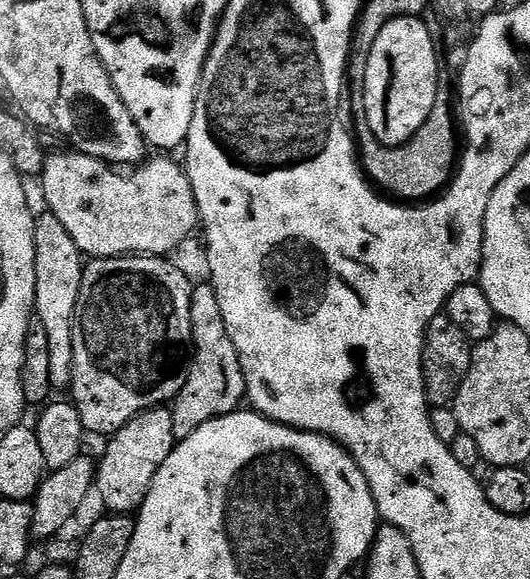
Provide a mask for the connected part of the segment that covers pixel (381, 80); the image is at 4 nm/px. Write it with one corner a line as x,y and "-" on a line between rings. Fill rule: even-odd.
395,18
394,20
390,20
390,24
386,24
386,28
382,28
382,32
378,32
378,40
374,40
374,48
370,48
370,56
366,64
366,76
364,77
364,107
366,108
368,130
372,133
373,139
375,139
379,145
380,142
384,145
381,147
391,148
393,146
406,144
418,132
418,128
422,128
422,124
428,122
430,112
436,106
436,93
442,88
442,82
440,82
442,62
439,57
436,59
436,44
438,48
437,39
436,42
432,39
432,34
428,31
427,24
420,18

